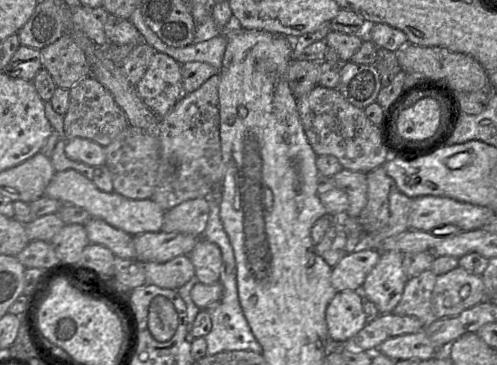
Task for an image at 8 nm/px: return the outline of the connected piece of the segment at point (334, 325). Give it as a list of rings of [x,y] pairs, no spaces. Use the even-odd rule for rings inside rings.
[[[360,291],[337,292],[327,306],[325,319],[330,340],[342,344],[361,331],[366,322]]]

